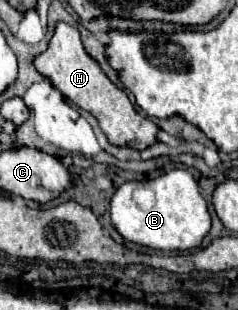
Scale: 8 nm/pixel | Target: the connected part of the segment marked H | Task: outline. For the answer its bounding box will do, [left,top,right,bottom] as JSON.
[35,22,159,150]

